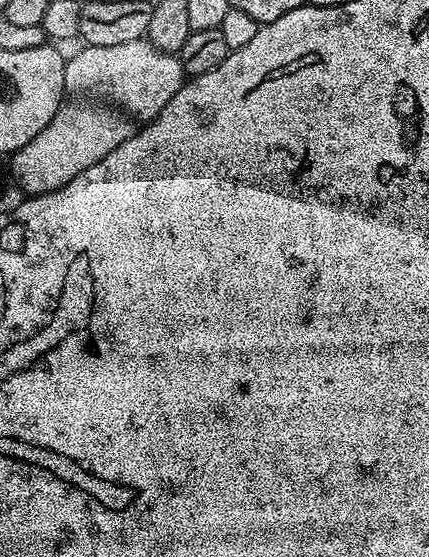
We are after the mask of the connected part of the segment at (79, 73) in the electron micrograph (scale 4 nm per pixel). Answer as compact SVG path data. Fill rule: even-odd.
M150 40L111 46L82 44L79 47L74 55L66 58L67 91L79 90L82 93L79 95L82 96L99 94L104 98L102 100L109 100L131 119L139 118L139 123L145 124L155 118L164 104L168 104L168 100L172 100L172 96L176 96L176 92L182 87L184 75L181 61L175 55L173 58L172 55L157 50Z

